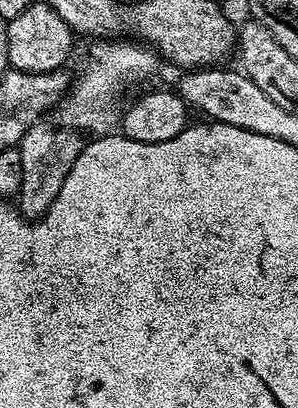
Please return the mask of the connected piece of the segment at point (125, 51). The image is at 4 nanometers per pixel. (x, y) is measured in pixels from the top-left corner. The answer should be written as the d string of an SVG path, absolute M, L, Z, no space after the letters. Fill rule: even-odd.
M103 38L87 52L87 65L79 72L79 77L70 81L66 96L46 112L23 135L23 140L17 145L21 154L21 190L17 197L17 211L30 221L43 216L49 206L61 194L61 186L65 186L65 178L69 178L69 170L73 170L73 162L85 150L85 146L92 140L100 140L103 136L110 136L120 127L121 105L124 103L123 91L147 80L155 72L155 60L157 56L150 47L139 42L132 42L127 38Z

